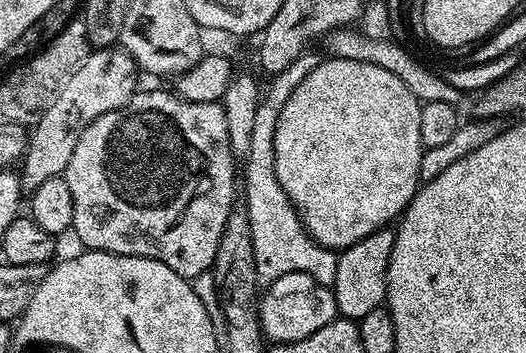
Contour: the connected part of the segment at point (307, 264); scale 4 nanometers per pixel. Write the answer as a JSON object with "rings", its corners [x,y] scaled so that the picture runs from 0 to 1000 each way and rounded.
{"rings":[[[584,144],[567,159],[538,207],[519,210],[515,229],[521,232],[515,235],[513,255],[508,263],[504,255],[496,266],[487,314],[487,340],[483,340],[479,357],[479,405],[471,416],[471,439],[464,450],[464,467],[468,467],[468,572],[464,572],[464,589],[471,609],[471,632],[479,660],[479,711],[487,722],[487,768],[490,771],[492,799],[498,802],[523,796],[532,790],[532,779],[548,779],[549,773],[584,773],[593,779],[593,790],[601,790],[601,802],[624,810],[633,810],[639,790],[643,717],[633,705],[620,705],[589,671],[589,657],[576,643],[557,575],[551,572],[548,552],[532,530],[521,470],[521,385],[525,382],[525,348],[532,337],[532,314],[540,303],[548,269],[555,269],[555,258],[563,258],[563,246],[570,246],[570,235],[578,235],[578,224],[601,193],[606,170],[606,153],[601,156],[597,144]]]}

